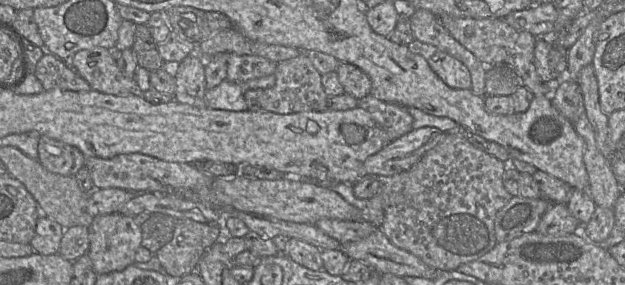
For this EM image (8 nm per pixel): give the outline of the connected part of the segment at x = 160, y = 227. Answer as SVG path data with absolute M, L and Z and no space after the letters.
M152 213L140 226L142 231L141 246L152 255L165 246L171 239L176 228L175 217L164 213Z

